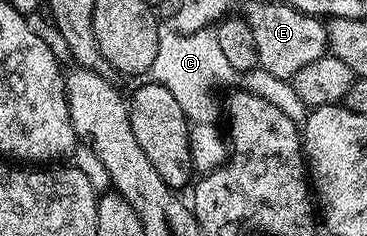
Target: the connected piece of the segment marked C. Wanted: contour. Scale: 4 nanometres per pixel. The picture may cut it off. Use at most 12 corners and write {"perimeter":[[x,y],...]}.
{"perimeter":[[211,29],[160,30],[149,75],[191,123],[237,79]]}

